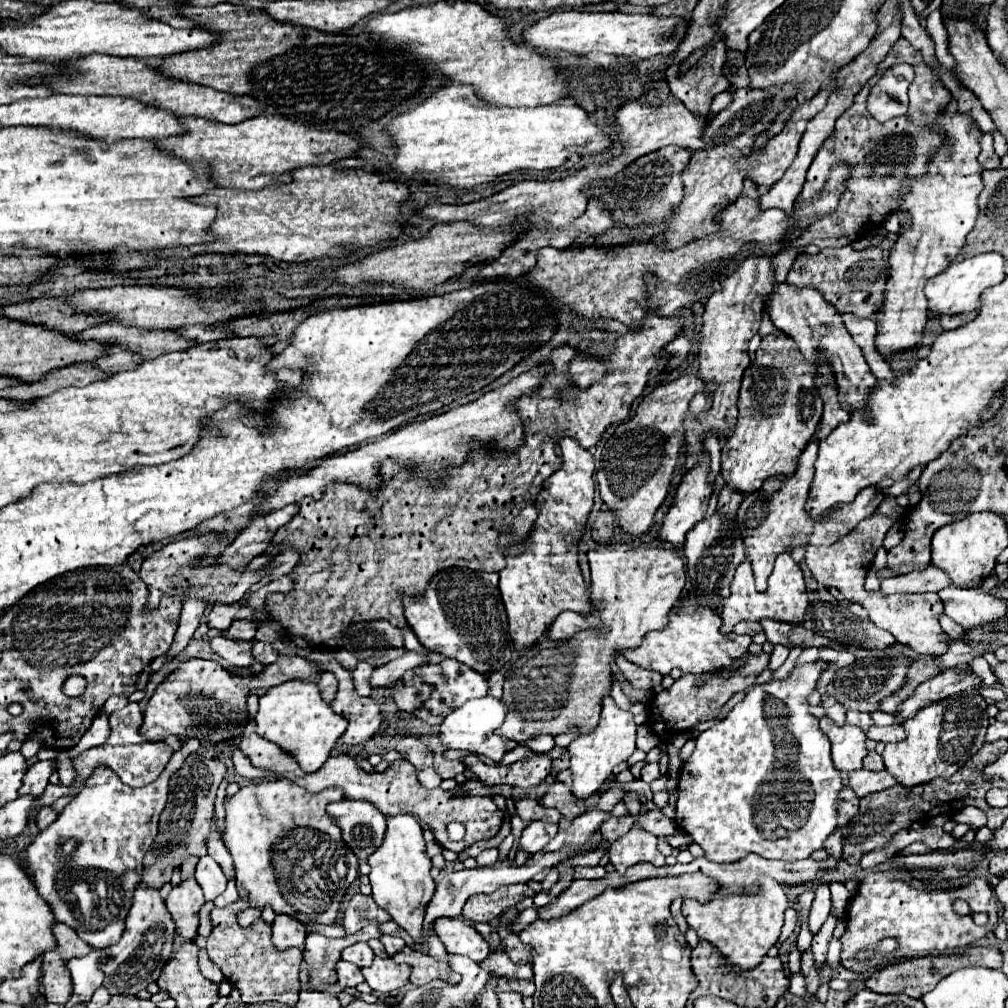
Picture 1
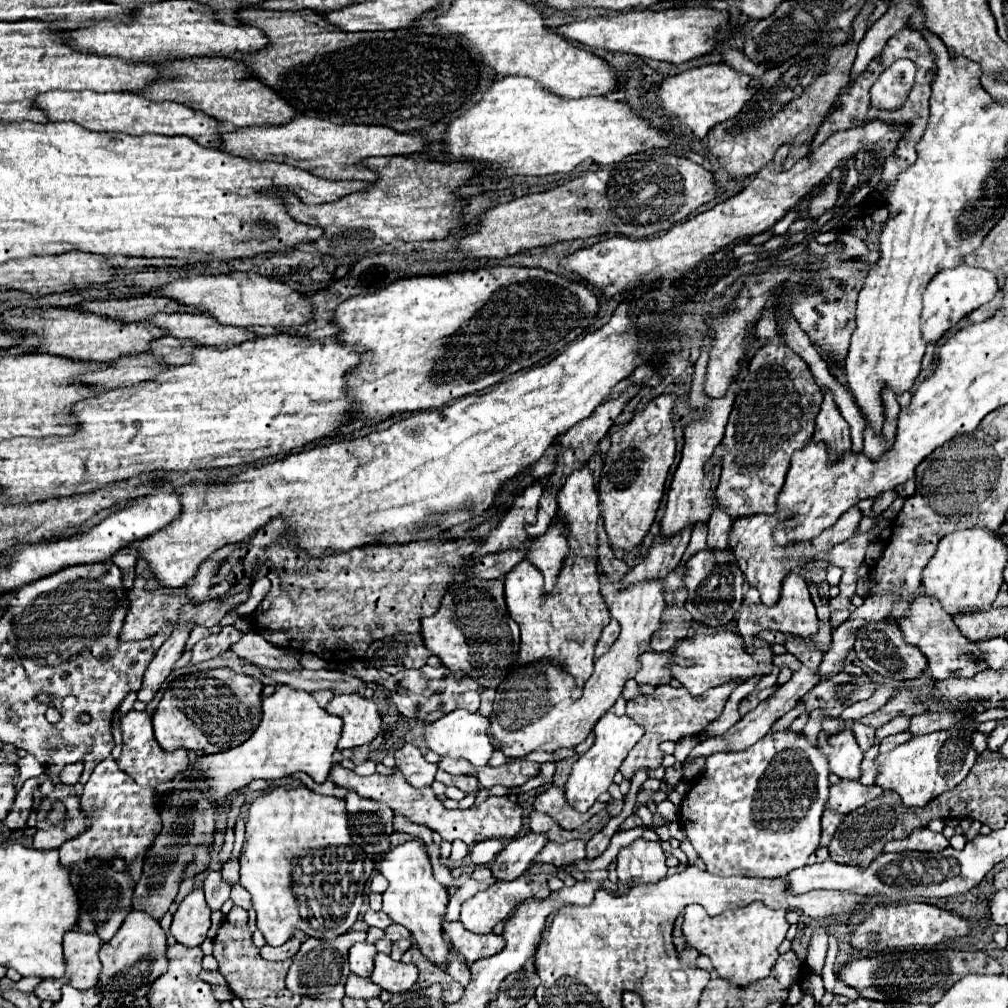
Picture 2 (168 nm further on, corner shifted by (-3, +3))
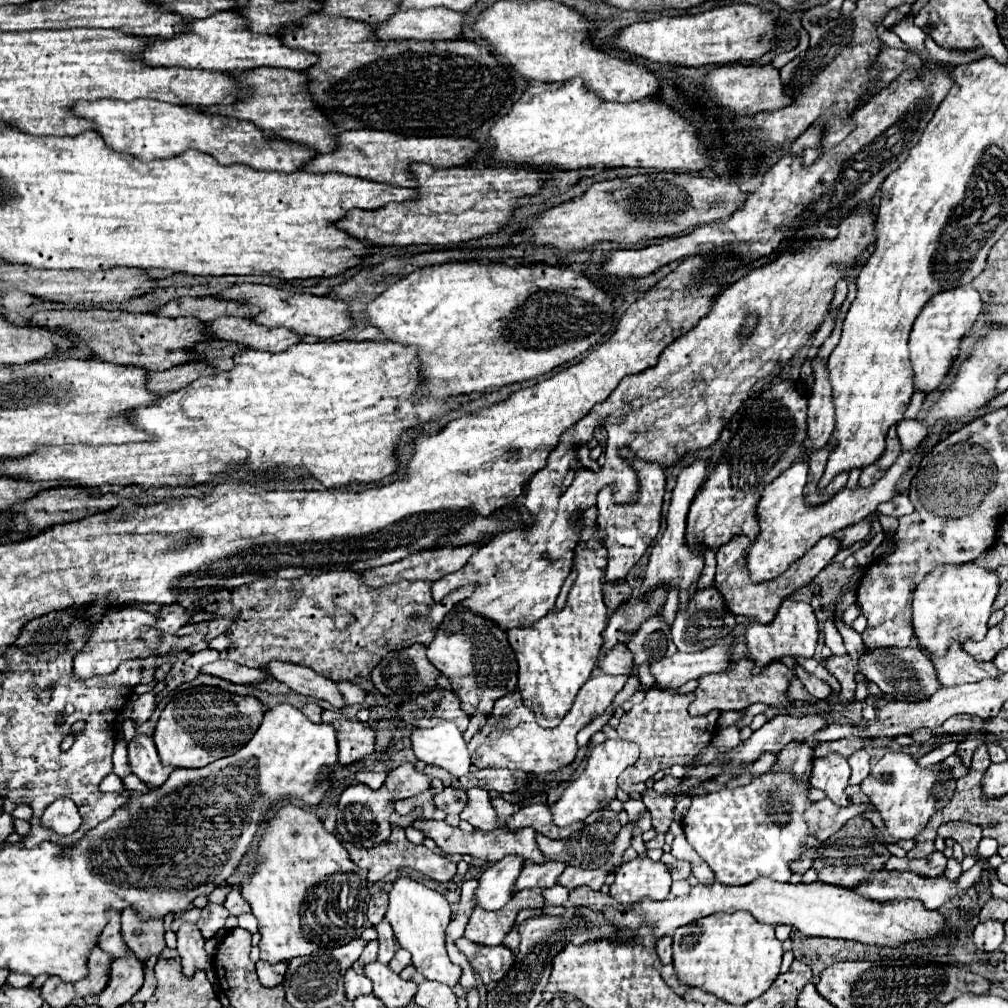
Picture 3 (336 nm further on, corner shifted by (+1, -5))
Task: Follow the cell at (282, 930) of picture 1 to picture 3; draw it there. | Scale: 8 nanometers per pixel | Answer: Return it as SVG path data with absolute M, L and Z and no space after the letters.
M258 961L256 963L256 973L258 973L258 979L262 981L262 985L274 987L274 985L282 983L284 973L286 973L286 967L288 967L286 961L280 961L276 965L270 965L266 961Z

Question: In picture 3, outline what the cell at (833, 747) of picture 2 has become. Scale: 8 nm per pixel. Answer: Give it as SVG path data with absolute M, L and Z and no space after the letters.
M830 753L826 757L814 759L812 775L810 775L810 785L826 791L826 795L836 803L836 805L848 805L850 797L846 795L846 785L850 779L850 765L848 759Z

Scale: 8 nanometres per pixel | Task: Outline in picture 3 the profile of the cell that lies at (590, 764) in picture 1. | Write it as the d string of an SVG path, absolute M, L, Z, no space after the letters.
M606 739L602 745L596 745L590 751L590 757L586 761L584 771L578 775L578 779L570 781L570 785L564 789L562 797L550 807L554 825L566 827L566 825L572 825L576 821L586 819L596 809L606 809L608 803L612 799L616 799L616 779L618 779L618 775L626 767L636 763L638 753L640 753L638 745L634 741L626 741L626 739L616 739L616 741L614 739Z

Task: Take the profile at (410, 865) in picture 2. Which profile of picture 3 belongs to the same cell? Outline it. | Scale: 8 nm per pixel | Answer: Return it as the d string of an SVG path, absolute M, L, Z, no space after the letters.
M400 875L392 883L392 891L388 893L388 897L390 897L390 905L386 911L386 921L392 925L394 937L400 943L400 947L412 953L412 965L426 979L434 979L448 987L454 987L460 979L460 967L450 963L444 947L444 931L450 923L450 913L452 913L446 897L406 875Z

